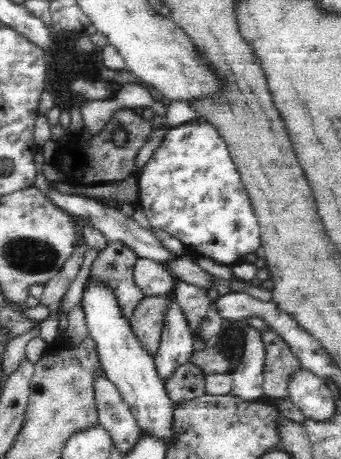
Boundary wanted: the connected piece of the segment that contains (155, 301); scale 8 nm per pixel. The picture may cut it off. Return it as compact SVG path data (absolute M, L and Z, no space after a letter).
M143 297L129 320L136 338L150 356L158 350L167 306L167 297Z

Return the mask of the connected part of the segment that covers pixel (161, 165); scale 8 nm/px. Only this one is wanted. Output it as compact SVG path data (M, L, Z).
M206 119L170 127L162 146L141 168L138 179L138 206L146 214L151 228L160 228L182 241L187 250L231 267L256 256L261 247L261 228L250 197L231 159L229 148L217 128Z

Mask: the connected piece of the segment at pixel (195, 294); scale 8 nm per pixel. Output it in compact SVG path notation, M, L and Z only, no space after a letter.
M178 280L172 298L183 311L190 330L196 338L202 320L205 320L208 310L213 305L213 302L208 299L208 289Z

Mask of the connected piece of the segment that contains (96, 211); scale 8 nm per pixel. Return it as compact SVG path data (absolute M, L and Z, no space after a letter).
M37 148L34 155L37 172L33 185L38 189L38 191L45 193L45 196L49 197L49 199L53 201L53 203L57 205L59 209L70 213L70 216L73 218L77 216L88 218L88 220L90 220L89 224L92 227L101 230L102 235L104 235L109 242L114 240L124 242L124 245L130 247L130 249L132 249L132 251L134 251L134 253L136 253L140 259L150 259L153 260L153 262L162 263L167 267L168 264L176 262L176 259L185 257L185 254L182 256L177 256L174 254L174 252L166 249L163 244L152 234L150 229L144 229L140 227L140 225L138 225L138 223L132 217L124 215L121 210L119 211L118 209L108 207L99 199L88 198L83 195L65 194L59 191L57 188L54 188L53 185L50 185L51 182L49 182L41 172L41 165L44 163L43 160L45 160L43 157L43 150L42 148Z

